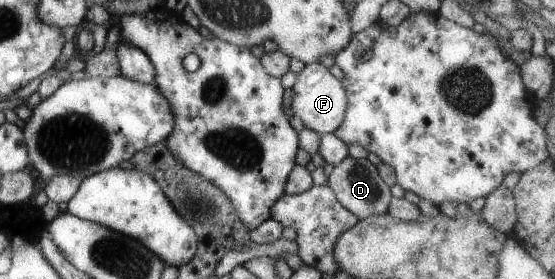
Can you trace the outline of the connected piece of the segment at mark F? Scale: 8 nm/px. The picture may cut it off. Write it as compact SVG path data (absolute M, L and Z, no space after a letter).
M320 62L305 64L297 73L292 91L294 92L291 99L293 115L296 115L306 128L321 134L332 134L340 127L347 110L347 95L341 80L332 76L326 66Z

